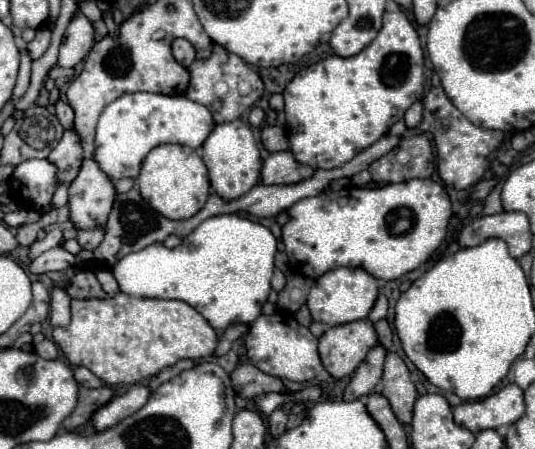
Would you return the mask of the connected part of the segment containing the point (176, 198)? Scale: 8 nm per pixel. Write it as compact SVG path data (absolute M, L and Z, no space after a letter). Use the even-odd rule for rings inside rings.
M159 145L151 149L151 153L143 161L137 183L141 189L141 197L163 217L173 221L193 217L205 205L211 193L203 159L191 147L183 145Z

